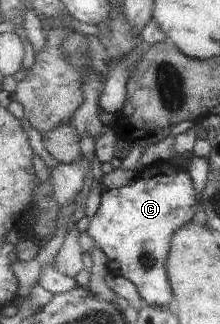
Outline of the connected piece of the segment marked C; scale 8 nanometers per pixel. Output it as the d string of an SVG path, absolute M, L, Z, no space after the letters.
M171 161L153 163L137 174L132 184L123 186L113 192L105 190L96 214L88 223L88 235L94 239L96 247L107 255L103 271L109 271L117 277L124 277L135 284L141 297L149 306L167 308L175 302L174 291L166 270L166 261L174 239L174 233L190 224L191 219L199 216L200 205L195 198L193 179L186 169L180 168Z

